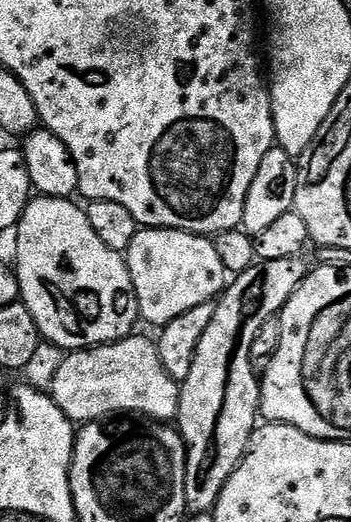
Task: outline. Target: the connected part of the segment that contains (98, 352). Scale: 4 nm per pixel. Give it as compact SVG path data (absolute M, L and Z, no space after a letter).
M130 335L122 341L113 341L110 345L98 345L92 349L78 349L66 356L64 363L57 369L51 386L53 402L69 416L74 423L90 421L104 422L105 417L121 415L140 415L151 421L169 423L174 420L179 411L181 386L171 379L163 367L163 359L159 359L159 351L152 340L145 337Z

